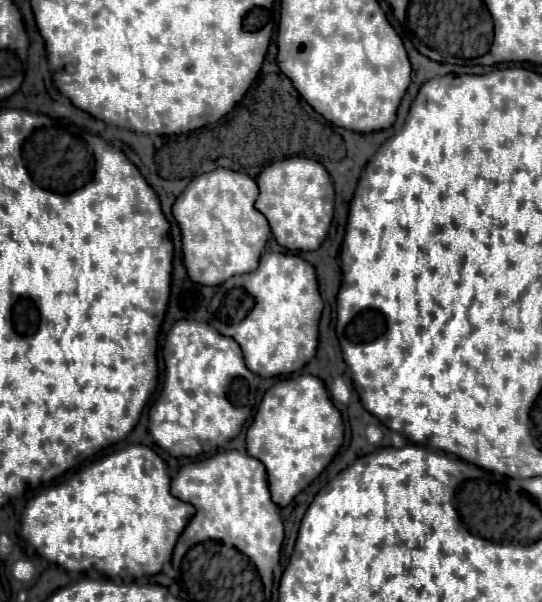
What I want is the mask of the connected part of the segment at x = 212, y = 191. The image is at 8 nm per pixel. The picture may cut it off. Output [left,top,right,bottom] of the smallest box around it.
[173,168,269,286]

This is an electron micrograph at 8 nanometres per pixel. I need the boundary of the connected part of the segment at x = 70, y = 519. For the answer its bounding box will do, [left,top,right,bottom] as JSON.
[21,444,195,580]

